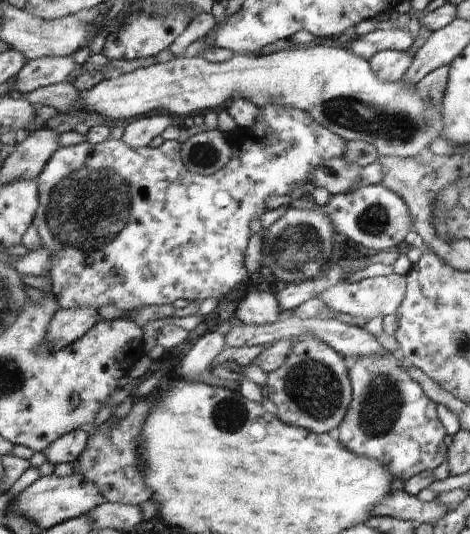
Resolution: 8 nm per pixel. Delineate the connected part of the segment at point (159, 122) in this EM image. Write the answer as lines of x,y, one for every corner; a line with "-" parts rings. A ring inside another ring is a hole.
156,113
152,114
152,116
135,118
124,127
121,139
130,148
147,147
152,138
160,136
170,125
171,115

